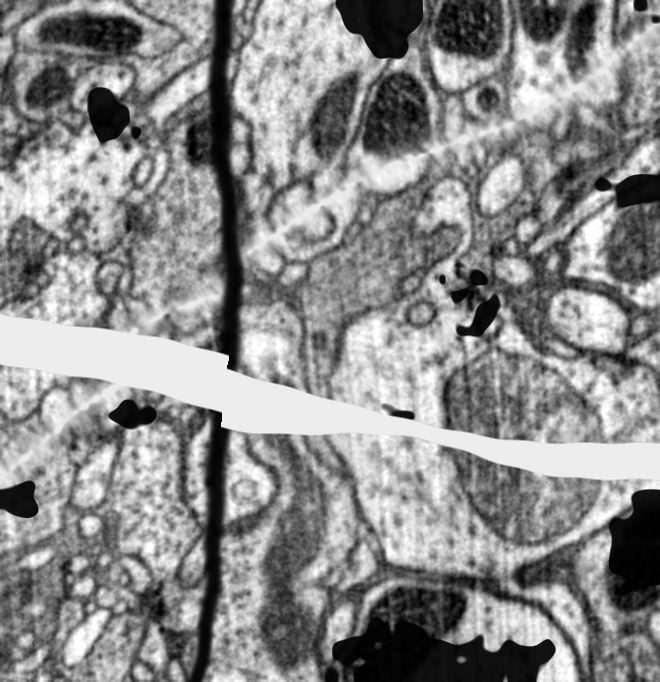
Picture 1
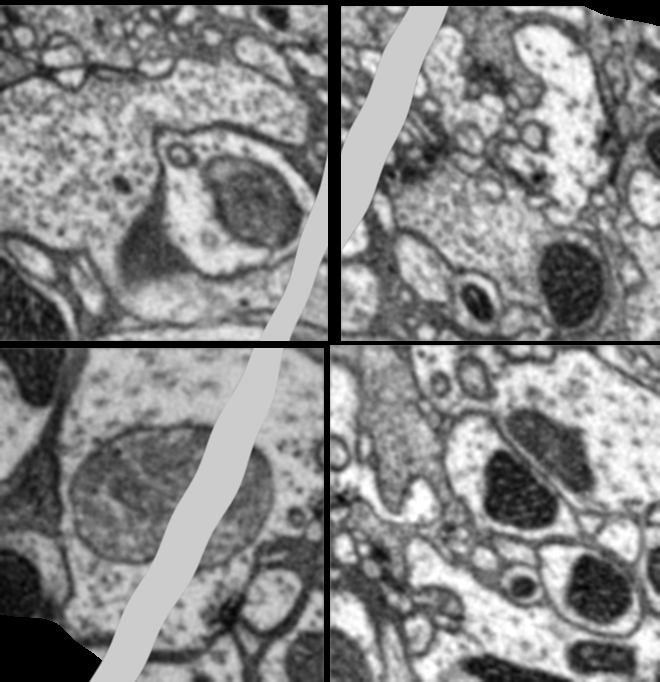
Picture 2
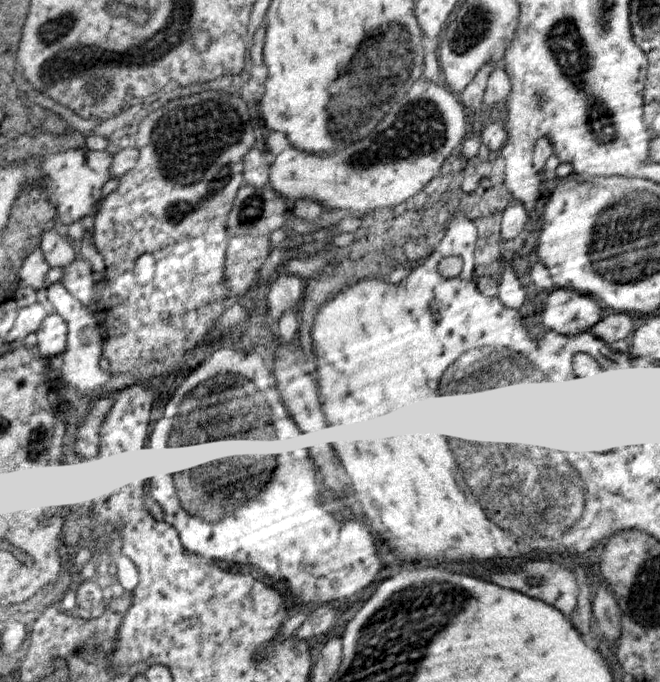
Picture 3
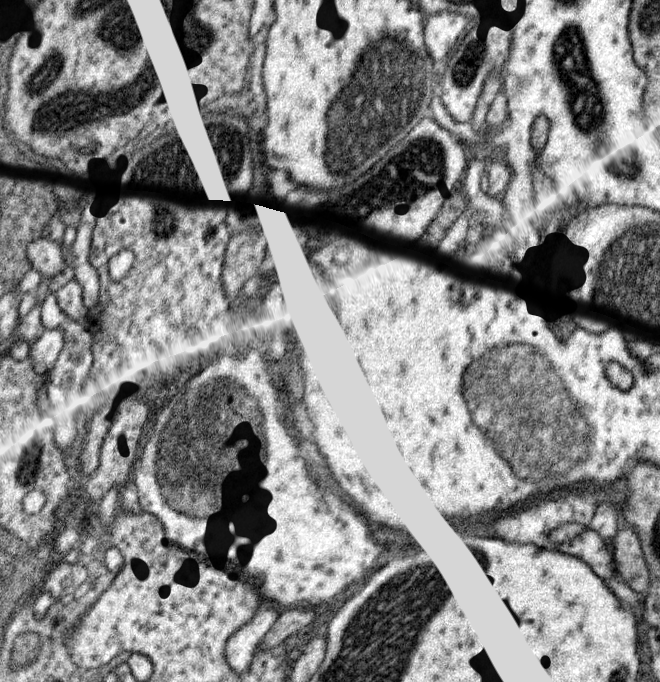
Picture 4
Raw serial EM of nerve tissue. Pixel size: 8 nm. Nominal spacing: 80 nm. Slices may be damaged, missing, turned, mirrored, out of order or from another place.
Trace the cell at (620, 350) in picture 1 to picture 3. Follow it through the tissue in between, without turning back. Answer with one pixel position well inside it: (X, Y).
(568, 313)

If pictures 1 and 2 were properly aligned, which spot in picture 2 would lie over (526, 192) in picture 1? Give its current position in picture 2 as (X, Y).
(409, 576)

